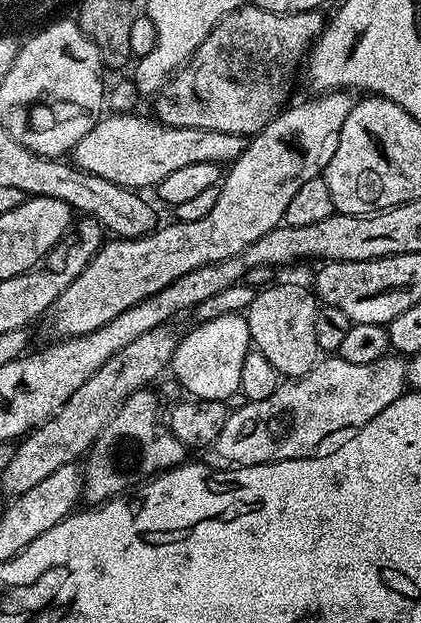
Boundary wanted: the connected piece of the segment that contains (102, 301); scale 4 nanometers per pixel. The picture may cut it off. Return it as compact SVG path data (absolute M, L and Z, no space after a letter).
M347 89L324 91L311 98L315 99L307 99L304 103L292 102L271 119L265 129L250 136L241 157L237 157L237 161L230 164L228 171L231 172L222 176L217 187L219 196L213 209L209 209L209 213L201 217L201 221L171 221L168 227L160 226L136 239L115 237L104 242L93 261L89 261L89 265L81 269L77 281L73 281L73 285L69 285L69 289L65 289L65 293L61 293L61 297L57 297L57 301L51 306L49 320L51 319L51 327L56 331L56 336L84 335L93 329L101 329L101 325L113 321L117 313L133 309L133 305L153 297L161 289L177 281L177 277L185 277L185 273L193 269L222 259L230 259L232 255L240 255L246 247L253 245L253 241L265 237L265 233L280 226L289 200L297 194L297 189L301 189L305 181L320 178L329 161L333 161L333 153L337 153L337 141L341 137L341 125L345 125L345 117L349 117L357 102L356 96Z

